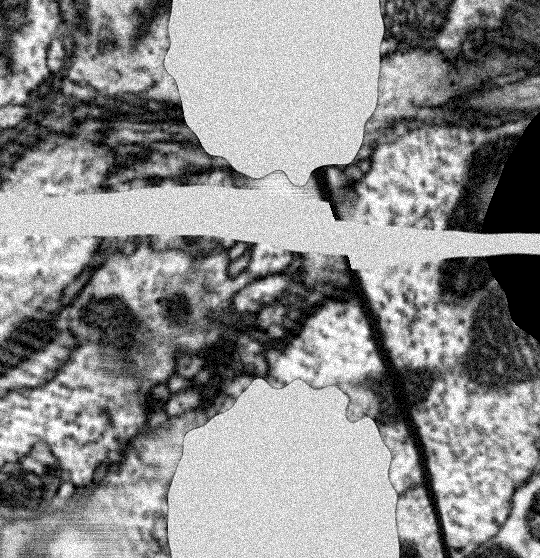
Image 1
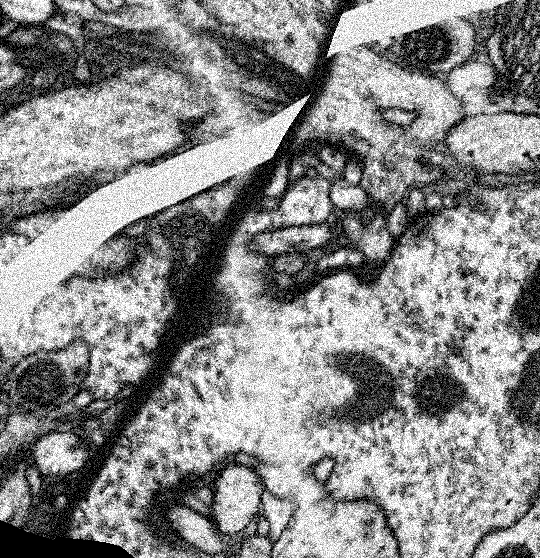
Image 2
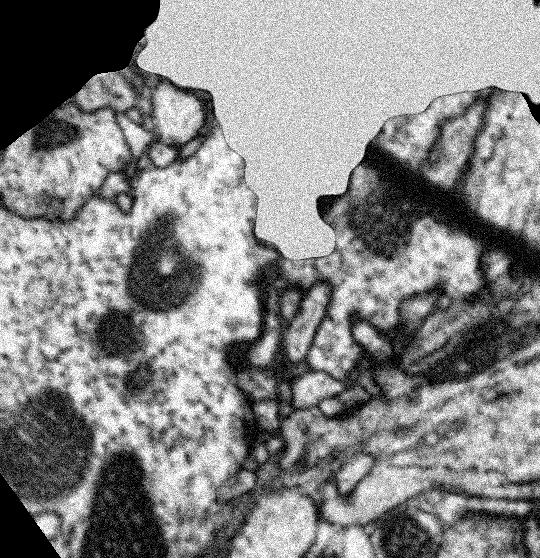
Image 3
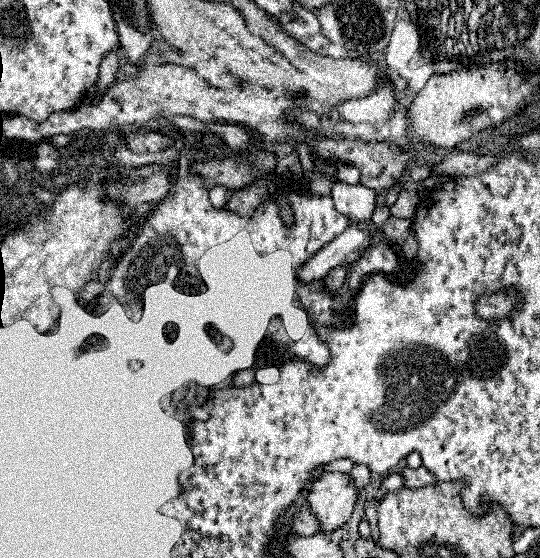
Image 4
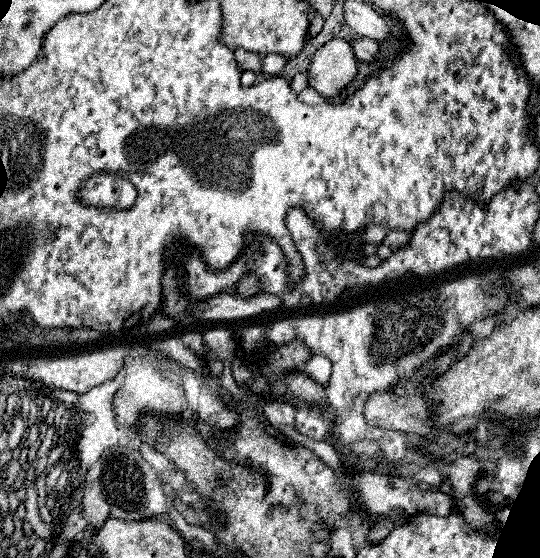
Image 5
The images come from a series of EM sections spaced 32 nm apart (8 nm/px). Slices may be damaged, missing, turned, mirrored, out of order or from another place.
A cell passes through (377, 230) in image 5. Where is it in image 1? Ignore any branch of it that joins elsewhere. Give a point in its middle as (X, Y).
(180, 403)

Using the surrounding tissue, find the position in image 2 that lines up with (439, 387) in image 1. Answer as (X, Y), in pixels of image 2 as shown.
(468, 405)

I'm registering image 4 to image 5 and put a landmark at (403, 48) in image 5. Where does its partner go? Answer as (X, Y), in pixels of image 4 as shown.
(278, 541)

